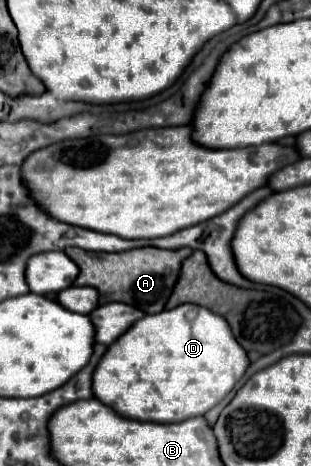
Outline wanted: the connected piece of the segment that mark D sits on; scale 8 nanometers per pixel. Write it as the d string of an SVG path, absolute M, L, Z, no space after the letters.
M185 303L157 315L145 315L141 323L135 323L117 343L113 343L93 373L93 393L95 397L115 409L119 415L135 421L155 421L173 423L185 421L189 417L205 415L215 407L225 395L235 387L235 383L245 375L251 361L247 351L233 339L231 325L221 315L209 311L207 307Z

